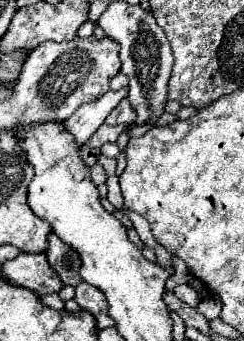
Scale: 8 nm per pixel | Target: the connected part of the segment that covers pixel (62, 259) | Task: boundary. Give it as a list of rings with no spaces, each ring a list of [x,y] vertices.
[[[54,233],[48,235],[46,257],[48,257],[50,267],[60,275],[60,279],[62,279],[64,285],[76,287],[78,283],[82,283],[82,277],[78,273],[82,261],[80,261],[78,253],[70,245],[66,245],[64,241],[60,241]]]

